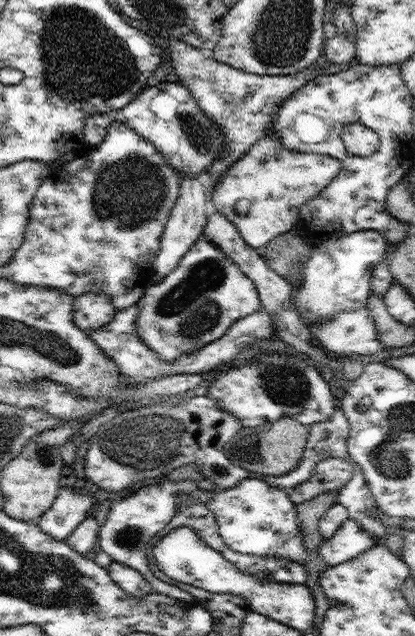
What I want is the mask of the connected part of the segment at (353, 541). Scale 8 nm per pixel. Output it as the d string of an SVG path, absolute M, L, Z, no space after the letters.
M345 520L338 530L329 538L324 539L319 548L319 558L328 567L336 567L348 562L369 548L379 544L379 538L371 535L356 520Z

